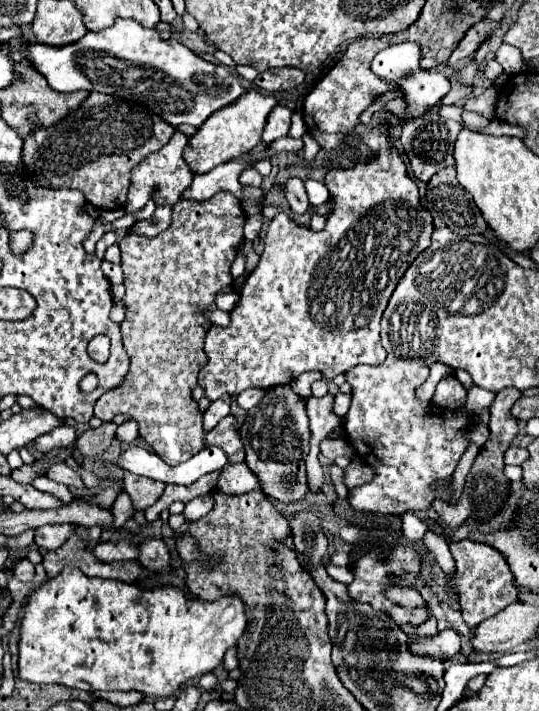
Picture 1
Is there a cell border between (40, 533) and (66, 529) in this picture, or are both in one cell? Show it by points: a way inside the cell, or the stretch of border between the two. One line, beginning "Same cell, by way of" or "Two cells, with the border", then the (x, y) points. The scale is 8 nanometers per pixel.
Same cell, by way of (53, 531)

